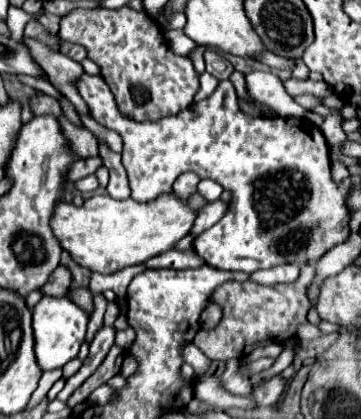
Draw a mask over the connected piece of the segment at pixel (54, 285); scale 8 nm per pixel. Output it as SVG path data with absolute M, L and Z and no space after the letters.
M59 266L49 282L41 288L41 296L53 296L53 298L59 298L59 296L65 296L67 290L69 290L69 284L71 284L71 272L63 266Z

